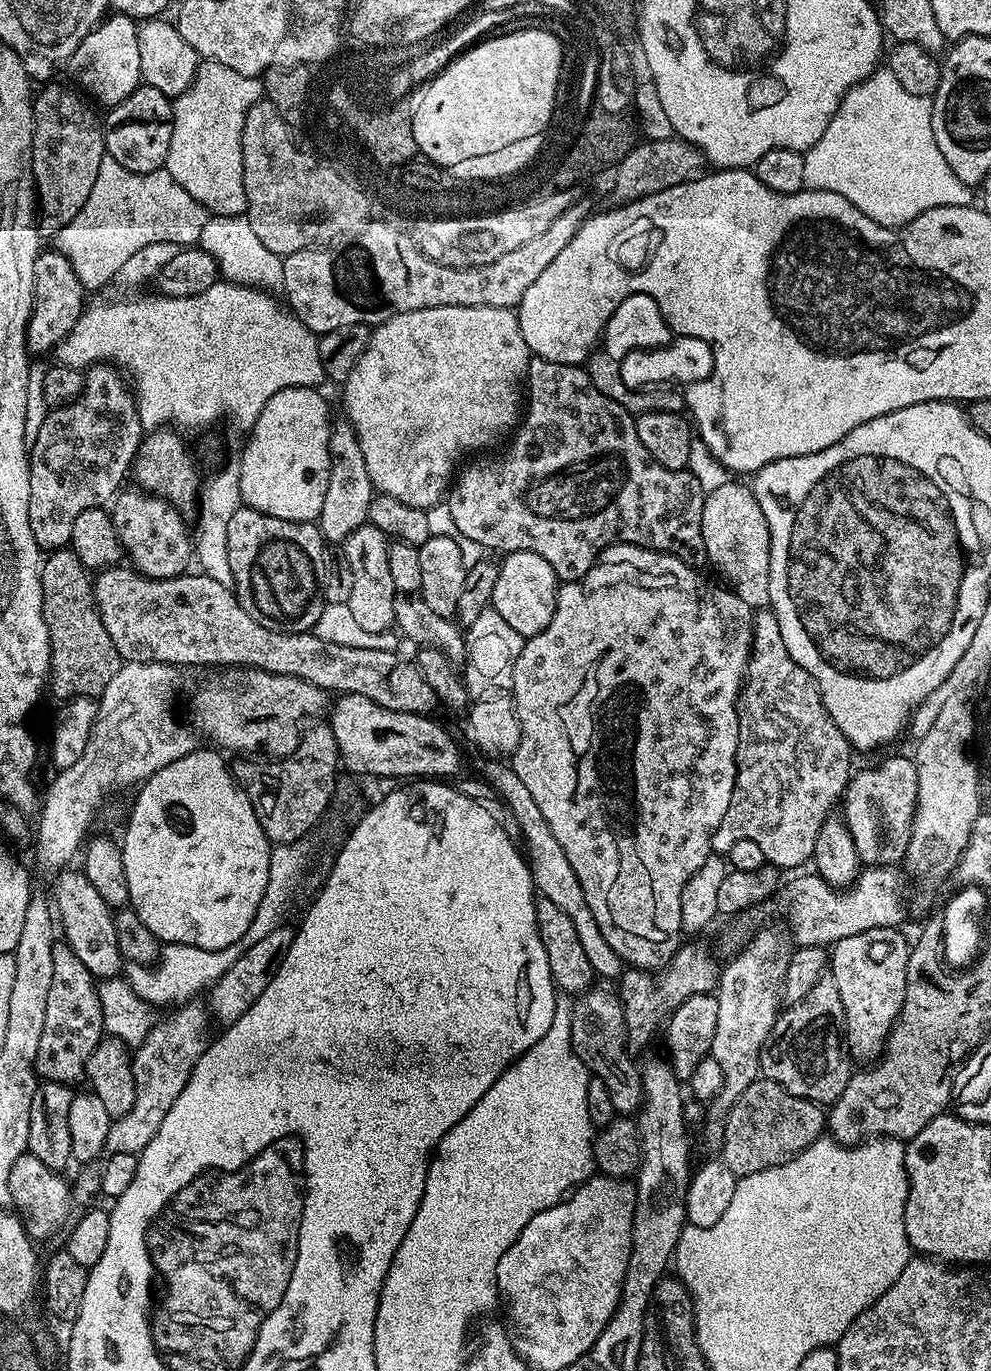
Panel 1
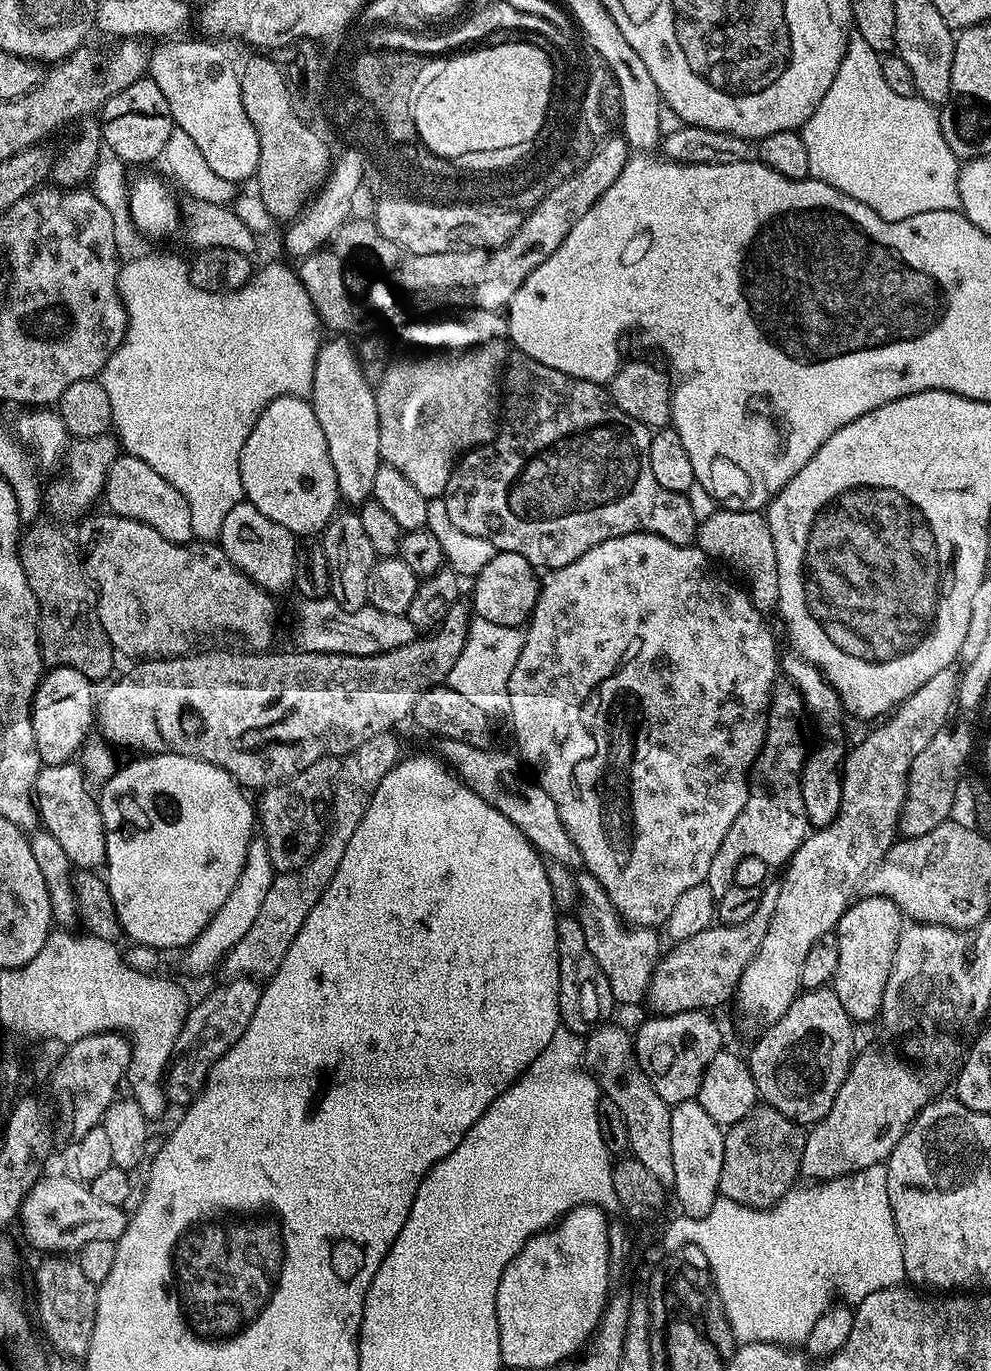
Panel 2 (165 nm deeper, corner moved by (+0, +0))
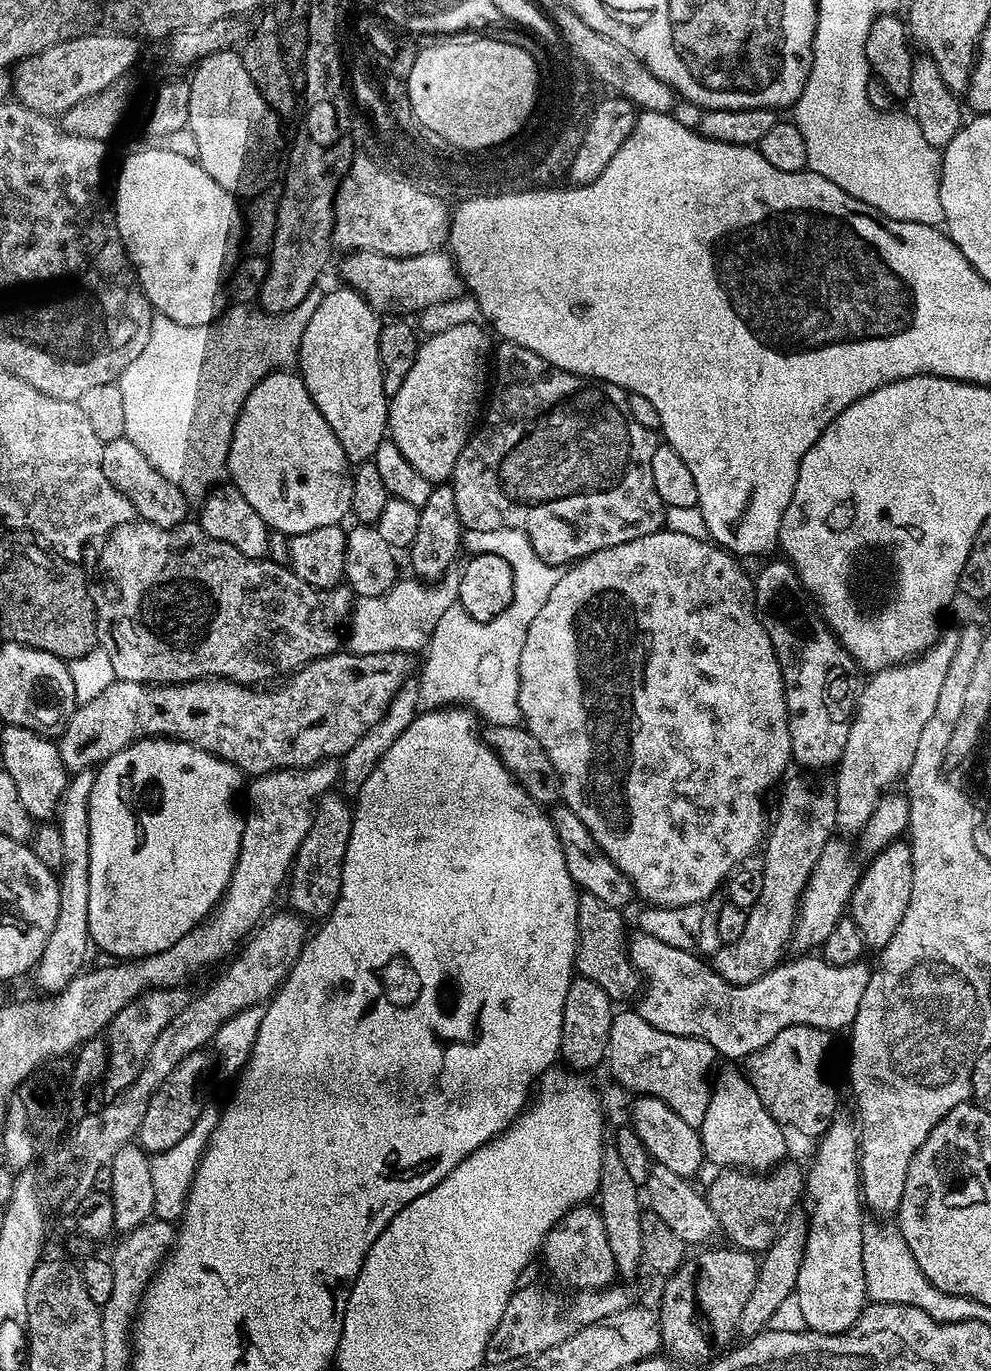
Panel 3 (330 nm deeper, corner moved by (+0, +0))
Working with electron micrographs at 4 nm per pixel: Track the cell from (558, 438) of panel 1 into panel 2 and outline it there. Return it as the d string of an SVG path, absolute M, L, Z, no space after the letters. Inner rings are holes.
M523 354L513 355L509 359L502 376L502 384L507 395L502 400L502 419L499 421L496 435L489 443L473 448L471 452L465 452L460 457L456 469L450 474L450 482L443 494L450 522L458 530L462 530L463 534L488 539L491 547L501 552L522 554L522 558L526 558L526 562L530 562L537 570L570 566L570 562L582 558L586 550L594 550L594 546L610 538L618 538L635 532L661 536L666 538L666 542L674 542L678 546L689 546L697 539L698 521L690 508L687 495L683 492L662 490L662 486L658 486L658 481L654 478L654 470L650 470L652 432L642 422L630 418L630 414L618 410L618 406L608 395L605 385L574 378L570 374L562 374L562 370L554 370L554 366L542 366L542 362Z

